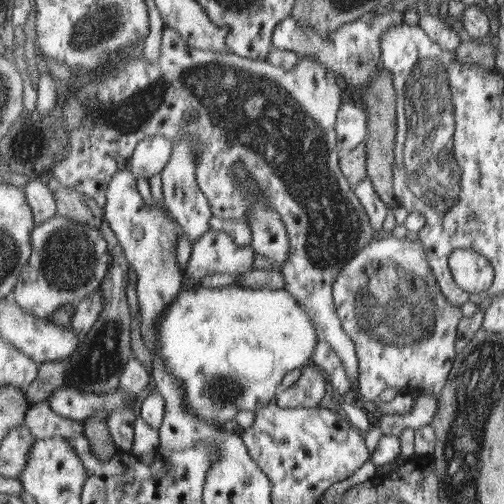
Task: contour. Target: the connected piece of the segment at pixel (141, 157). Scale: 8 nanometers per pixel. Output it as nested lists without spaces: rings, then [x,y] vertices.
[[[161,136],[143,139],[131,156],[130,167],[140,188],[146,185],[149,177],[160,174],[172,156],[172,142]]]

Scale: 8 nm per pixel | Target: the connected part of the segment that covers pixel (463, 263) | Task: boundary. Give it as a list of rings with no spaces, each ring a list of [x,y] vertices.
[[[458,248],[448,257],[453,282],[466,292],[478,294],[493,286],[495,273],[491,263],[474,250]]]

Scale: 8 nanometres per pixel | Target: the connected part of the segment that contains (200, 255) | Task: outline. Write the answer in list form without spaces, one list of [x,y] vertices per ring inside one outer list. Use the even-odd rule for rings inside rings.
[[[210,230],[191,246],[192,253],[185,268],[180,267],[184,277],[200,280],[207,275],[219,273],[244,275],[252,270],[254,250],[236,245],[223,231]]]

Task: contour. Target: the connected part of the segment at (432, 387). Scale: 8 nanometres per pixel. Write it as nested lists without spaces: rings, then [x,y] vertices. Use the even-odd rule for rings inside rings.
[[[390,234],[386,239],[373,239],[366,248],[360,248],[335,279],[333,299],[342,328],[355,345],[356,360],[359,360],[360,399],[375,401],[383,390],[393,387],[398,390],[400,398],[407,395],[417,398],[428,392],[439,402],[440,391],[457,356],[456,330],[462,311],[441,294],[420,238],[397,239]]]

